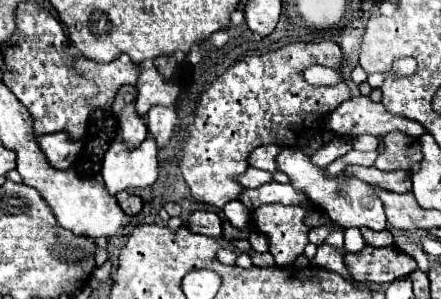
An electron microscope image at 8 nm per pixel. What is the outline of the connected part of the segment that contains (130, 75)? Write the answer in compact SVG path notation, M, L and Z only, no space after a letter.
M120 55L112 63L96 63L90 59L76 59L70 69L74 69L78 75L92 79L98 87L98 93L88 99L90 107L106 109L118 93L122 85L134 85L138 79L138 65L132 65L128 55Z

